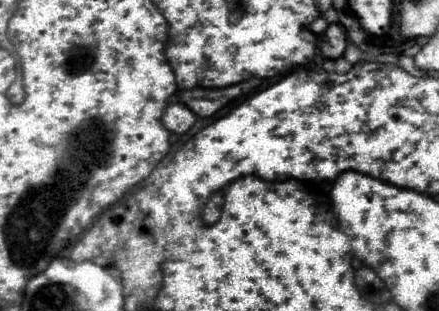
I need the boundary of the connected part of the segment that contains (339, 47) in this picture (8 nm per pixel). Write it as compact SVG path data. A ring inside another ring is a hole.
M329 24L327 32L321 36L321 54L329 60L337 60L345 52L345 32L339 24Z

